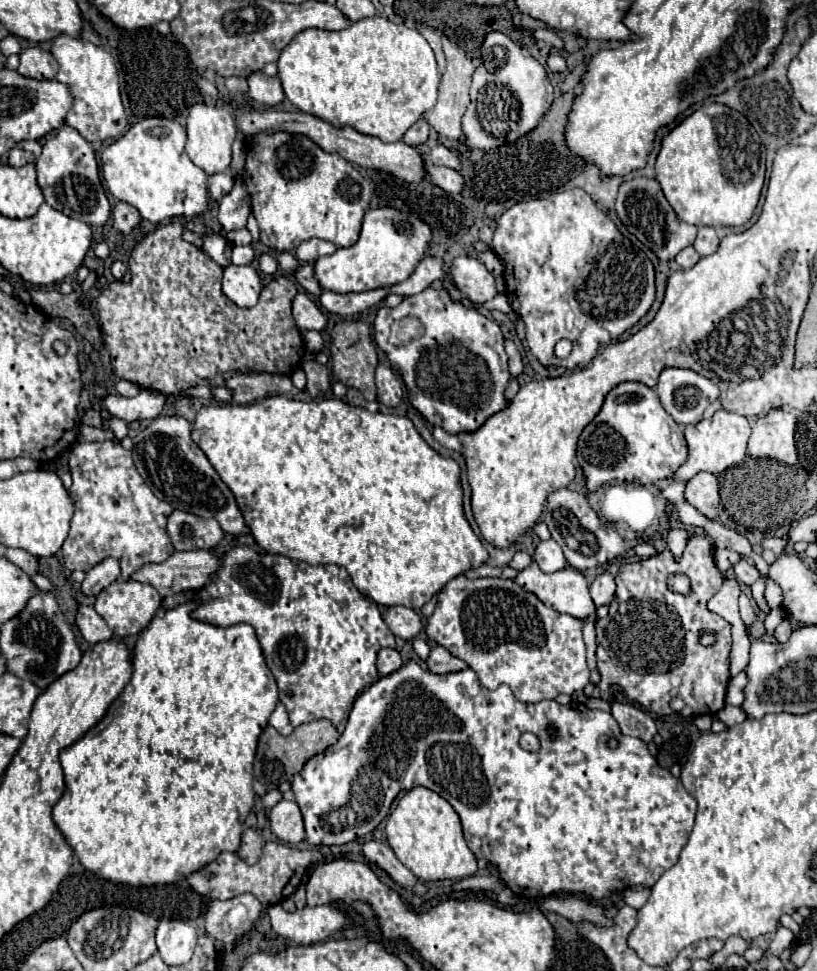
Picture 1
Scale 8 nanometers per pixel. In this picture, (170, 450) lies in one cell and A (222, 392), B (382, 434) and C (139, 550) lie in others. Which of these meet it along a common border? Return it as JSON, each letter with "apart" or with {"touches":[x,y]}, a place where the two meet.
{"A":"apart","B":{"touches":[220,478]},"C":{"touches":[147,484]}}

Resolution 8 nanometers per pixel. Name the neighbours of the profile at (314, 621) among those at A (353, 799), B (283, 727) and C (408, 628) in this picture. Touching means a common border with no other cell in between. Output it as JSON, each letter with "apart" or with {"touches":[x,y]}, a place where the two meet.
{"A":{"touches":[359,695]},"B":{"touches":[287,712]},"C":{"touches":[387,624]}}

